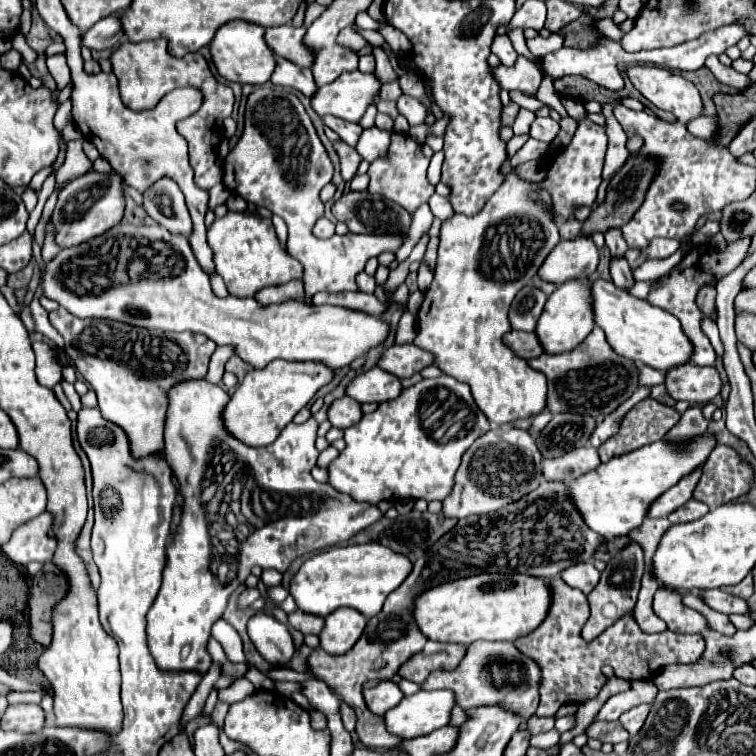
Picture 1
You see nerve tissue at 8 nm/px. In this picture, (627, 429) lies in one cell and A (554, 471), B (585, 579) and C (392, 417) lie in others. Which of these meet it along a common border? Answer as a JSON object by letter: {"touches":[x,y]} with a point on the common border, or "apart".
{"A":{"touches":[598,456]},"B":"apart","C":"apart"}

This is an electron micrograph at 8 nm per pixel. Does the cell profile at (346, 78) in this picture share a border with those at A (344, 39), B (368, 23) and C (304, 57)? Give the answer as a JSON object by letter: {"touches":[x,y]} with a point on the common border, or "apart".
{"A":"apart","B":"apart","C":"apart"}

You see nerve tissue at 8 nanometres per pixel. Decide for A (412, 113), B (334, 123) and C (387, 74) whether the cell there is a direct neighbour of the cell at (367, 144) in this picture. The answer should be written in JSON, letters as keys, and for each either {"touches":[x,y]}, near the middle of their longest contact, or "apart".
{"A":"apart","B":{"touches":[358,138]},"C":"apart"}

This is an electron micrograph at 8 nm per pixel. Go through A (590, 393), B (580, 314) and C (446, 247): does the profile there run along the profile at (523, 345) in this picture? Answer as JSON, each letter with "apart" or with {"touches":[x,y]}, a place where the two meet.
{"A":{"touches":[536,357]},"B":{"touches":[540,341]},"C":{"touches":[512,349]}}

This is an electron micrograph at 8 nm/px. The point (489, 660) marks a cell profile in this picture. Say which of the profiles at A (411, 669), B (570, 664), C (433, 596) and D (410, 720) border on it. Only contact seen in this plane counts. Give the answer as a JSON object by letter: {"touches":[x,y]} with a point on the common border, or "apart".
{"A":{"touches":[446,669]},"B":{"touches":[540,671]},"C":{"touches":[491,640]},"D":{"touches":[441,689]}}

